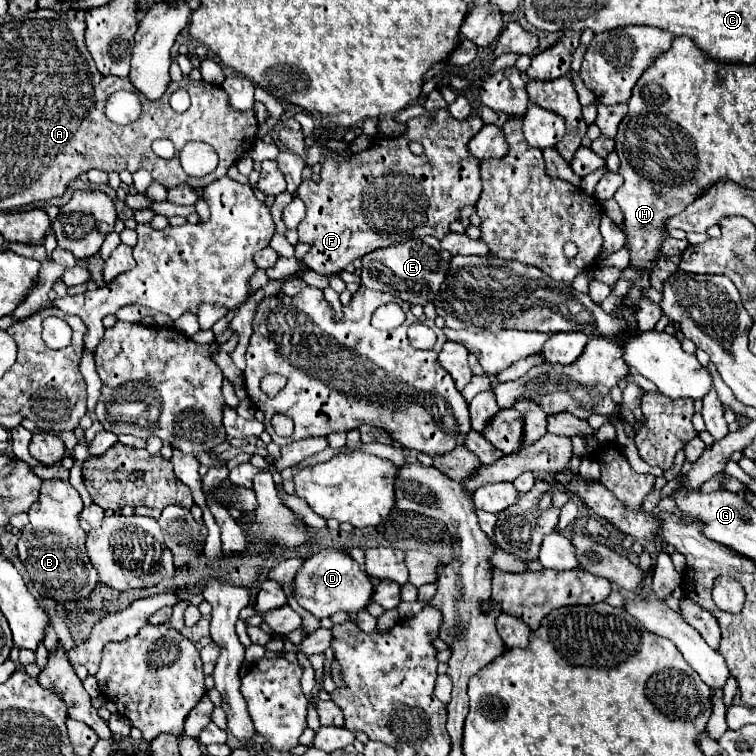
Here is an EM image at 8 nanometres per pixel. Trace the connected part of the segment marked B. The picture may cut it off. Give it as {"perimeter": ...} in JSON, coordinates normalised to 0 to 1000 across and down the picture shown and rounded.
{"perimeter":[[[61,635],[53,661],[37,675],[40,693],[26,704],[24,735],[42,762],[45,778],[56,791],[71,796],[103,796],[122,786],[130,770],[116,759],[130,759],[114,735],[114,704],[103,693],[111,667],[106,653],[87,635]]]}

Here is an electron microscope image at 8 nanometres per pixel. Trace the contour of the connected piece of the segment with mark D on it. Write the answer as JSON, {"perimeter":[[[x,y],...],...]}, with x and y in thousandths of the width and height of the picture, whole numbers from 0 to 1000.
{"perimeter":[[[426,728],[410,735],[389,767],[389,786],[394,799],[418,817],[434,817],[437,812],[450,807],[460,812],[479,807],[489,796],[492,778],[492,770],[476,754],[474,743],[452,728]]]}

